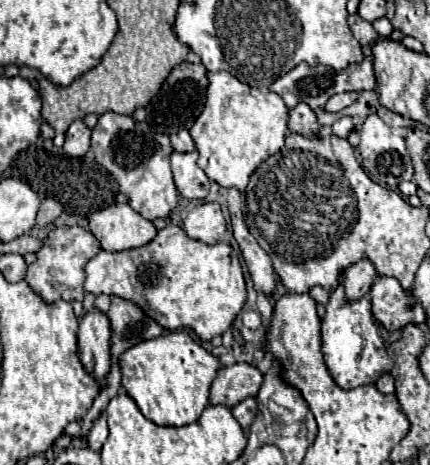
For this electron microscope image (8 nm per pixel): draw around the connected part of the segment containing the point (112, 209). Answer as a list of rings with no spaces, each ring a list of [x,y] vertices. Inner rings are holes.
[[[114,204],[90,218],[90,230],[106,252],[140,248],[158,234],[154,224],[134,212],[128,204]]]

